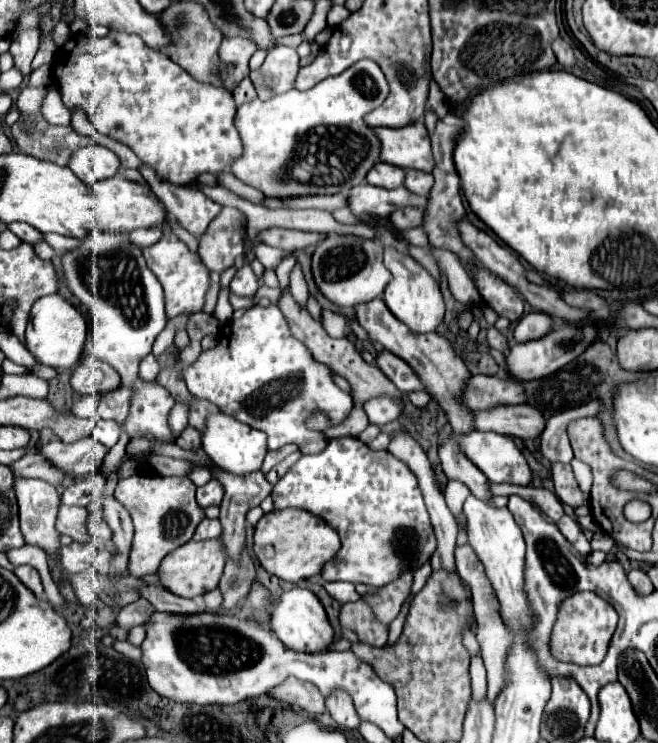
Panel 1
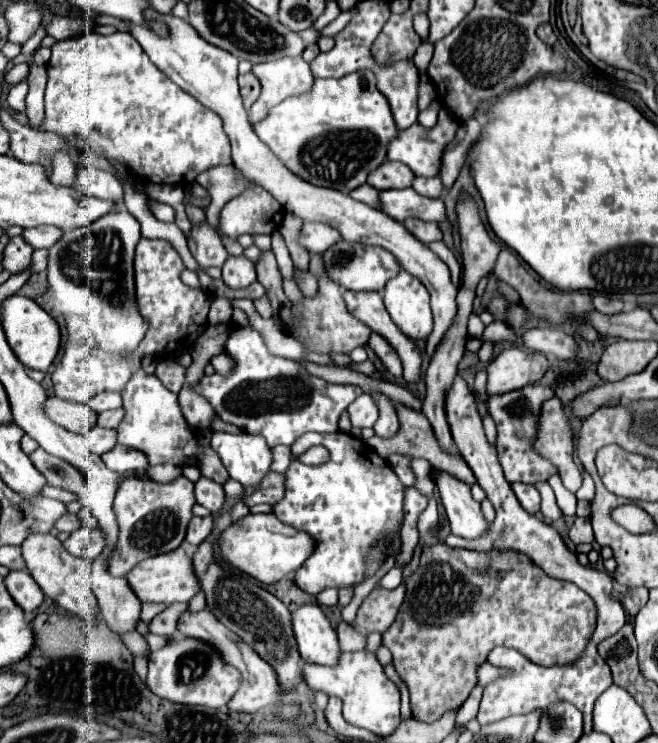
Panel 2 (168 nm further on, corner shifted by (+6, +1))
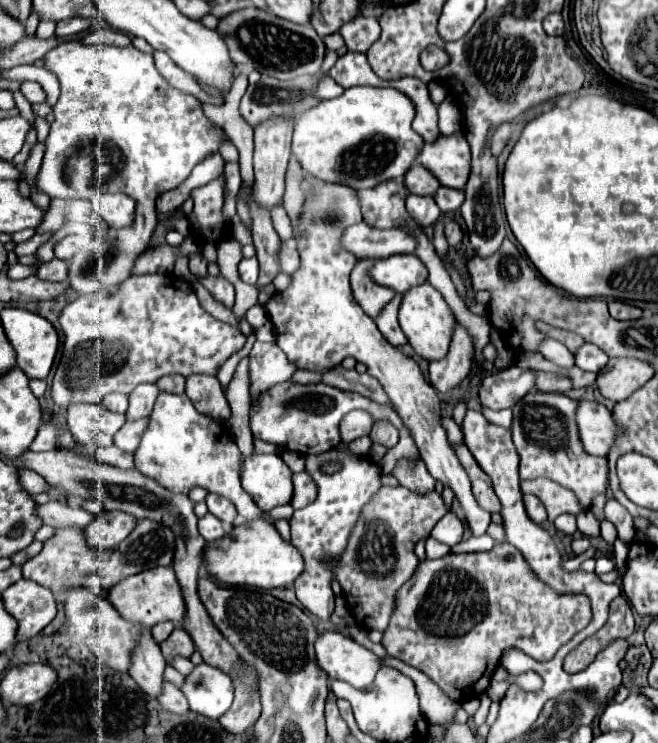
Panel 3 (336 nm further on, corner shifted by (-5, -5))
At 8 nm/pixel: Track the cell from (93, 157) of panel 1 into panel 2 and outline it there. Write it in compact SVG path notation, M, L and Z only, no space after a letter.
M91 164L79 166L73 188L79 190L83 196L93 196L93 198L101 198L101 200L119 202L123 198L121 182L115 176L111 176L109 172L103 172Z

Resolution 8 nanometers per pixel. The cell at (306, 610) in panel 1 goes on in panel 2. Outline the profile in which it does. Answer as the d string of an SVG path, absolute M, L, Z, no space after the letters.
M305 604L291 612L301 658L309 664L333 666L341 658L337 634L319 606Z

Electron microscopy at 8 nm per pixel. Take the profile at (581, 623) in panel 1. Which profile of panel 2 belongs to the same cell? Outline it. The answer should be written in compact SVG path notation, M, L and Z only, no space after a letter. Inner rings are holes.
M443 542L425 546L419 568L405 578L405 600L395 624L383 632L383 646L393 654L393 664L399 676L407 682L411 694L413 718L435 722L447 710L459 708L477 684L477 666L495 646L517 648L529 660L541 666L567 664L579 658L591 632L595 630L597 612L593 600L575 584L545 576L525 554L519 552L473 552L449 548ZM417 618L455 618L445 624L421 624Z

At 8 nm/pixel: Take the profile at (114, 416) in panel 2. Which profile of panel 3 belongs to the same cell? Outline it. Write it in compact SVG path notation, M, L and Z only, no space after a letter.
M140 384L130 394L130 408L126 412L126 420L134 422L140 418L148 418L152 412L152 406L158 398L158 384Z

